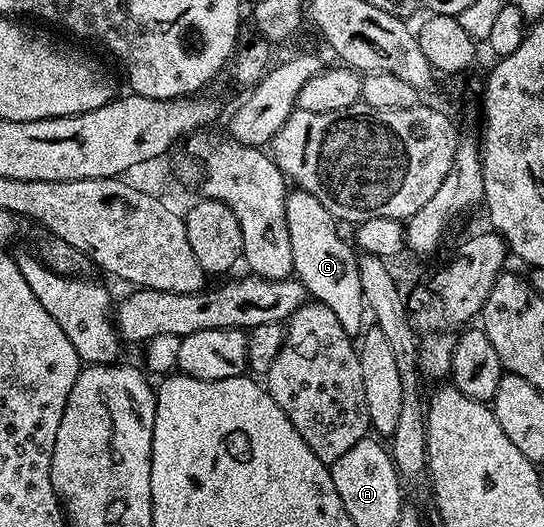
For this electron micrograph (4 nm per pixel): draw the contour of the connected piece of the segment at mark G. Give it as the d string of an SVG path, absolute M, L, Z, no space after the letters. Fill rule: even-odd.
M298 189L292 190L287 196L287 224L289 225L289 241L293 244L293 275L302 283L308 296L316 303L324 303L329 309L333 309L333 314L337 316L337 321L341 321L341 329L345 329L345 333L352 337L358 336L364 330L365 322L363 323L363 315L365 316L365 304L363 301L363 294L361 293L361 277L359 276L359 260L356 252L353 250L352 244L347 243L339 236L337 220L335 216L329 213L329 209L325 209L325 205L321 205L321 201L317 201L317 197L313 197L313 193L307 193Z

